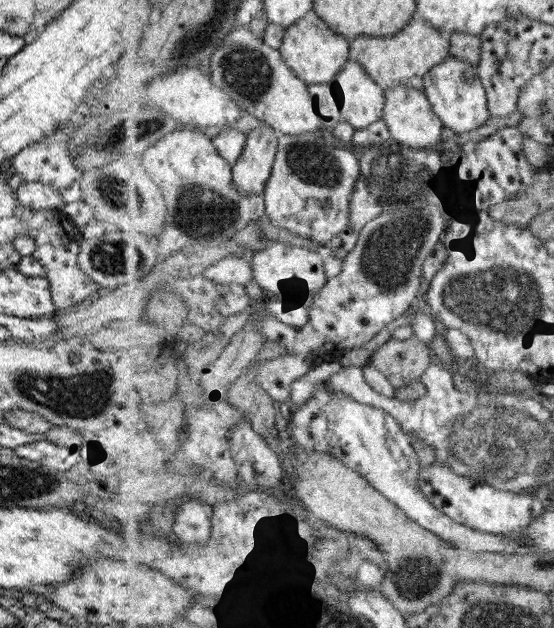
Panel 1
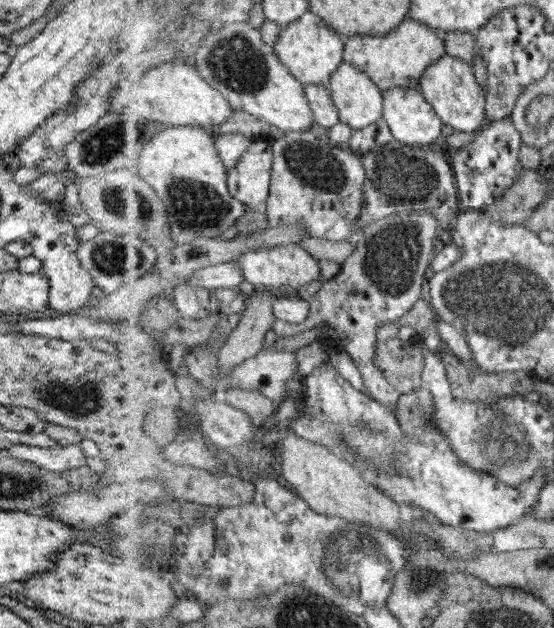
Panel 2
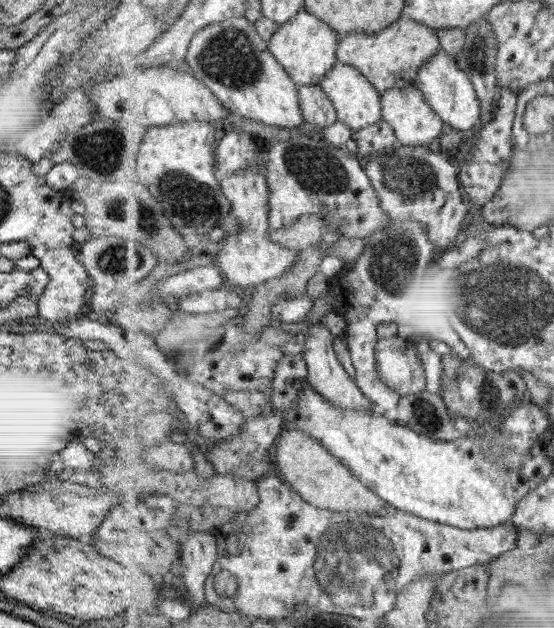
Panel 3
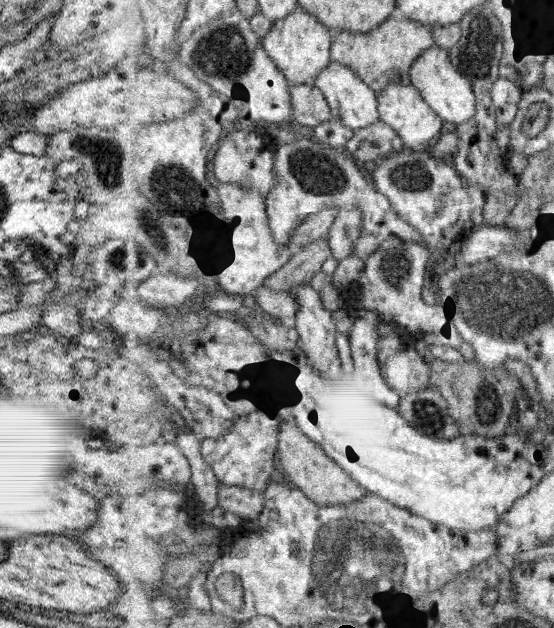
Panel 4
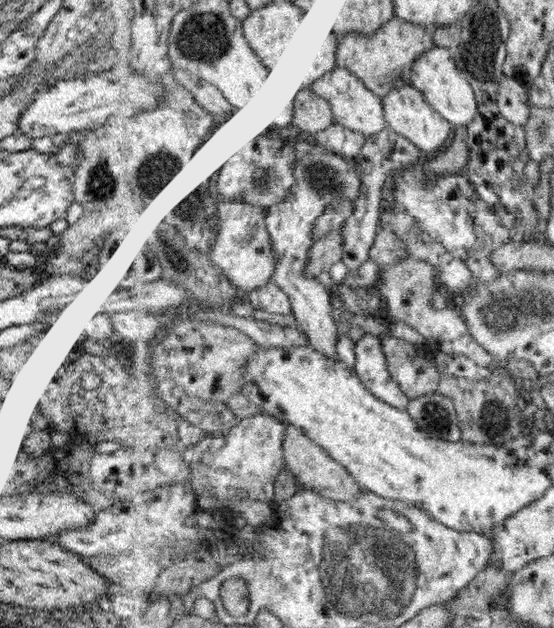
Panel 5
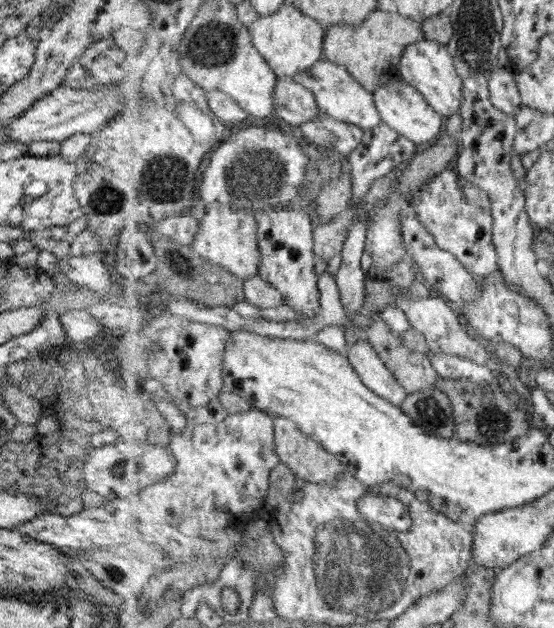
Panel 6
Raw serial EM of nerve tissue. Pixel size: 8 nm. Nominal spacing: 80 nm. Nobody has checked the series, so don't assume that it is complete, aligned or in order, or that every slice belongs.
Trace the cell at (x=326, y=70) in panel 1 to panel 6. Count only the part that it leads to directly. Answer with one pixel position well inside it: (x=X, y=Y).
(x=293, y=43)

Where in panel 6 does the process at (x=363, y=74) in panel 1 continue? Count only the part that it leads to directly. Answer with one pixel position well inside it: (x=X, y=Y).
(x=341, y=96)

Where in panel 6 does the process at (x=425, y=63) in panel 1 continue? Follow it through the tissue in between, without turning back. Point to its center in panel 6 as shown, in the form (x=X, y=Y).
(x=373, y=52)

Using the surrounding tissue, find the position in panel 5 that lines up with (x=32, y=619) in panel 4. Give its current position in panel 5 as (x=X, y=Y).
(x=42, y=626)

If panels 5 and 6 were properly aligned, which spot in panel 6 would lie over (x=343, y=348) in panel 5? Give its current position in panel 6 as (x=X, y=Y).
(x=337, y=344)

